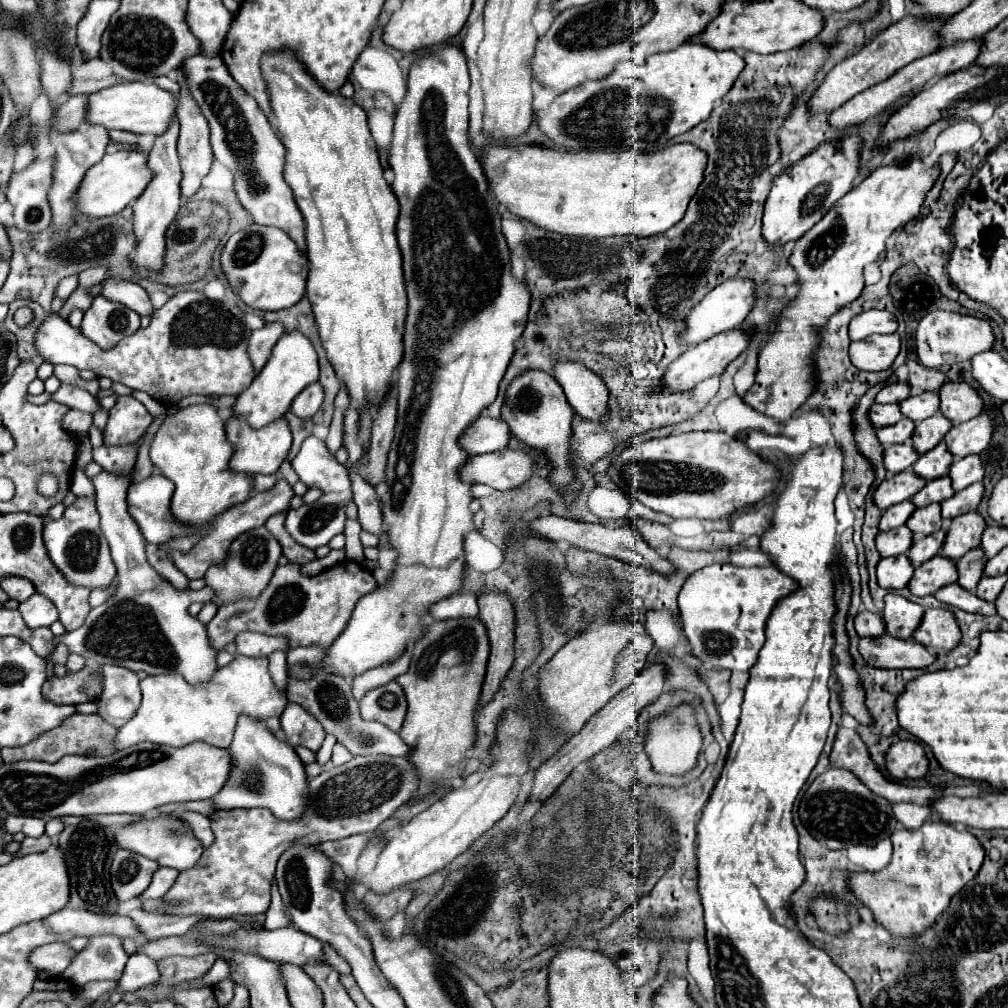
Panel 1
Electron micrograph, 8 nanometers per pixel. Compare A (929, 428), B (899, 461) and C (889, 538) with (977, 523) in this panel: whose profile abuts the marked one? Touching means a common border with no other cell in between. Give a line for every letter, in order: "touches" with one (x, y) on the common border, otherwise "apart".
A: apart
B: apart
C: apart

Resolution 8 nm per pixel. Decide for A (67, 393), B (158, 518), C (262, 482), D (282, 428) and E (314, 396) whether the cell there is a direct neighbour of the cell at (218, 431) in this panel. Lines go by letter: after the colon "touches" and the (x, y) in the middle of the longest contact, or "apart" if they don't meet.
A: apart
B: touches (171, 511)
C: touches (253, 484)
D: touches (233, 454)
E: apart

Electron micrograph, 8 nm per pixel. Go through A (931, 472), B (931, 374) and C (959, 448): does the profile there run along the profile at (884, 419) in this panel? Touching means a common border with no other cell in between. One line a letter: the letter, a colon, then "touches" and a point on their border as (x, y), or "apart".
A: apart
B: apart
C: apart

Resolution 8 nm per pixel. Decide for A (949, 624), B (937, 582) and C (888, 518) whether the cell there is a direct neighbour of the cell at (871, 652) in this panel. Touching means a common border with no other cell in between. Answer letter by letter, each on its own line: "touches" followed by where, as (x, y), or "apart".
A: touches (924, 646)
B: apart
C: apart

